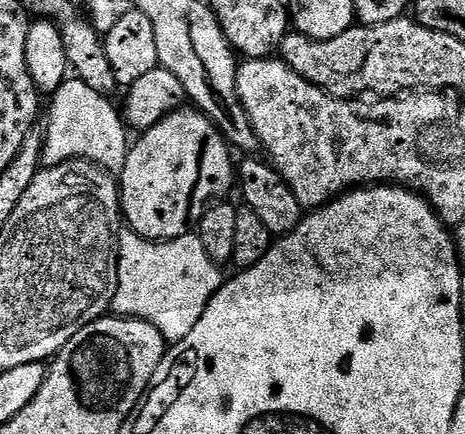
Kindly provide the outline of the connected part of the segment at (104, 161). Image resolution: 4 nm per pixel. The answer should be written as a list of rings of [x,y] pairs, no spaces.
[[[65,79],[63,86],[52,93],[49,125],[44,125],[43,128],[45,145],[41,162],[44,167],[59,166],[68,160],[90,160],[110,174],[120,173],[129,156],[131,136],[122,113],[113,109],[109,99],[108,95],[91,90],[91,86],[87,86],[82,80]]]

